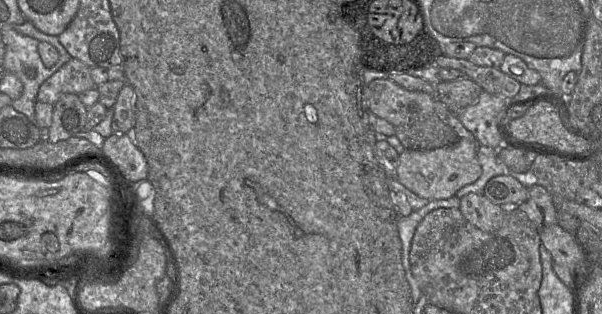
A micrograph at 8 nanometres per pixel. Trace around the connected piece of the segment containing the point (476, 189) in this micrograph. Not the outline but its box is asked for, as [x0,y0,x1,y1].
[455,145,531,199]

